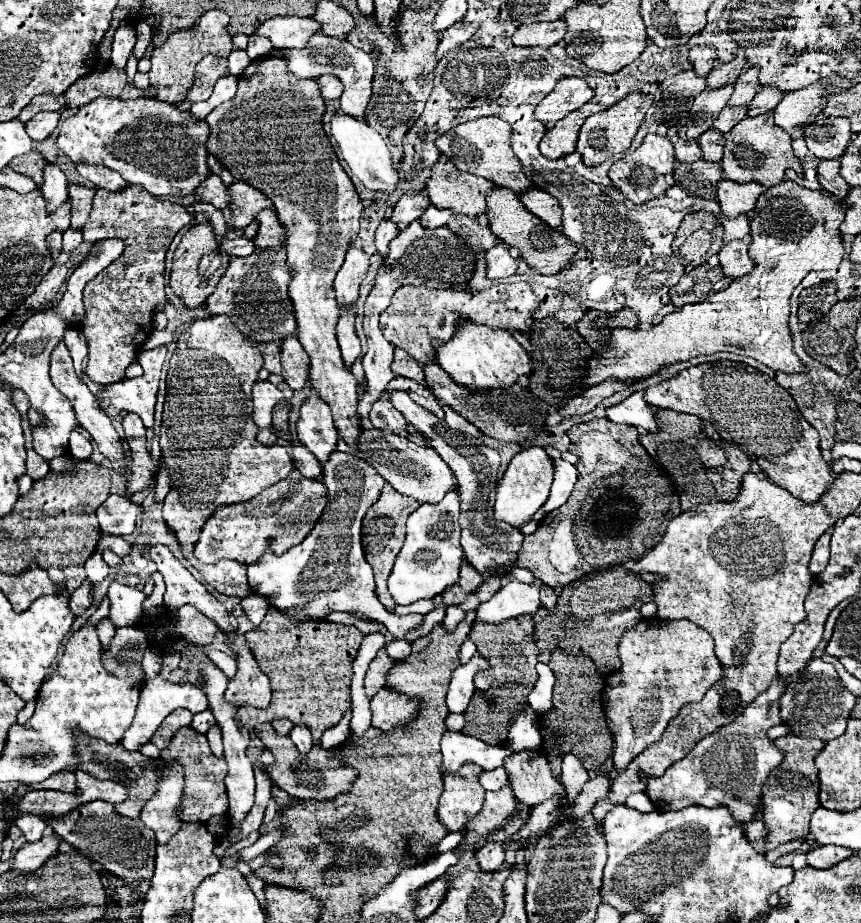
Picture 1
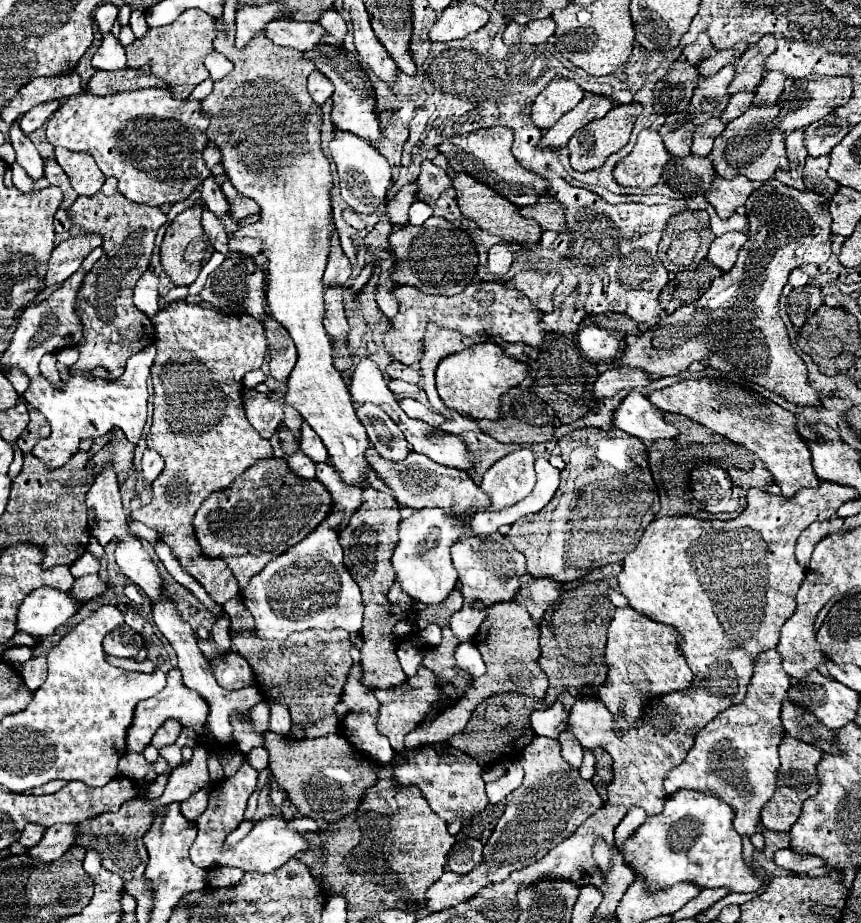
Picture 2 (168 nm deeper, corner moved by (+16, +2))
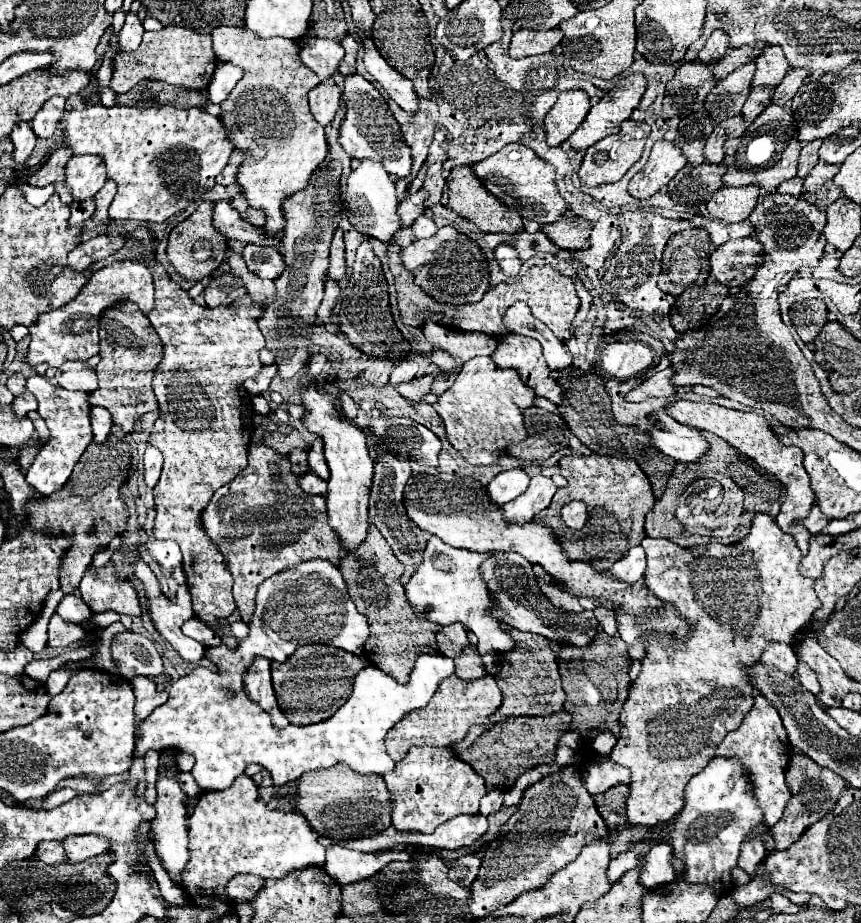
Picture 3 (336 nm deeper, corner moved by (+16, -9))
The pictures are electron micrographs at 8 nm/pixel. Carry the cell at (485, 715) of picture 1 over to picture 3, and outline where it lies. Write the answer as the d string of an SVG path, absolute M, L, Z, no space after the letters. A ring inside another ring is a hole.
M560 710L550 716L510 716L496 722L488 732L478 736L468 752L460 754L460 760L472 764L472 768L486 780L486 788L510 788L518 776L526 770L536 768L538 764L552 762L556 758L556 744L560 732L568 728L572 716L566 710Z

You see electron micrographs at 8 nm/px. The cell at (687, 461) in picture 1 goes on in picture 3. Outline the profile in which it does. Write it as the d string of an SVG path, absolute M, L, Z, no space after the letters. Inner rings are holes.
M700 432L708 442L706 456L696 462L676 462L662 498L646 516L646 534L650 538L668 538L684 548L724 542L736 534L742 514L766 512L776 516L784 502L784 486L772 474L764 472L754 460L740 454L726 440Z

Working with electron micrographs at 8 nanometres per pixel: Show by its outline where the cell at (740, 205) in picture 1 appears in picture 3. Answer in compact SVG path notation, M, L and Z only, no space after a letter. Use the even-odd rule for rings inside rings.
M722 186L710 202L706 204L712 218L718 218L726 224L742 222L750 216L752 208L756 206L758 188L756 186L742 186L742 188L728 188Z

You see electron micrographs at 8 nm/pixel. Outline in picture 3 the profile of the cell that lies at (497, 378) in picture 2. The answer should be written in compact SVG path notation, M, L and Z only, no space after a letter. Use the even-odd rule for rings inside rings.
M472 358L460 370L456 382L438 396L436 412L444 420L450 444L474 466L492 464L510 444L526 438L522 410L532 406L534 390L528 388L516 370L496 368L490 358Z

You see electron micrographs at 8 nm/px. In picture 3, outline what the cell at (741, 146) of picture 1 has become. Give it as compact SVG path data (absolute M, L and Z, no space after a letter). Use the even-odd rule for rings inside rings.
M770 104L744 132L740 138L730 138L724 144L724 184L726 186L748 186L756 184L766 192L778 188L780 182L796 176L796 160L798 160L800 140L796 138L796 124L792 112Z

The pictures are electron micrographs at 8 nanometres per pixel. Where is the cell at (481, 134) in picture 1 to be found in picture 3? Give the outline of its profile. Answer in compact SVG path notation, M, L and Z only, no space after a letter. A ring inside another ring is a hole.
M518 142L506 144L496 154L492 154L492 156L480 160L480 162L474 162L472 170L488 192L492 192L508 208L516 210L522 218L534 220L538 224L548 224L548 222L558 220L558 216L562 216L568 210L564 198L558 194L558 190L554 186L552 164L540 160L524 144L518 144Z

